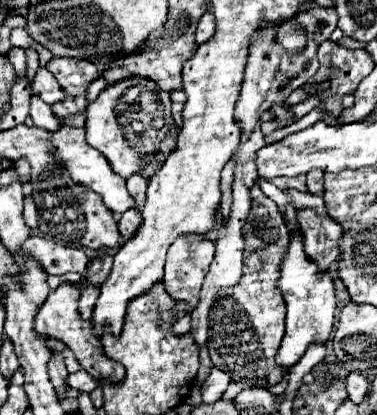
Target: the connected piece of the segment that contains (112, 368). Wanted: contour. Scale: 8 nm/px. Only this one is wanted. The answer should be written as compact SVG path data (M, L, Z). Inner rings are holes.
M68 281L60 283L54 291L50 291L46 301L40 305L36 319L34 319L34 327L38 333L42 333L46 337L54 337L54 339L60 339L62 343L66 343L72 349L72 353L76 355L76 359L80 361L82 369L86 369L92 377L120 381L120 377L124 377L124 367L118 361L110 361L110 357L102 349L100 339L94 335L92 321L84 321L78 313L80 293L82 291L76 287L76 283L68 283Z

